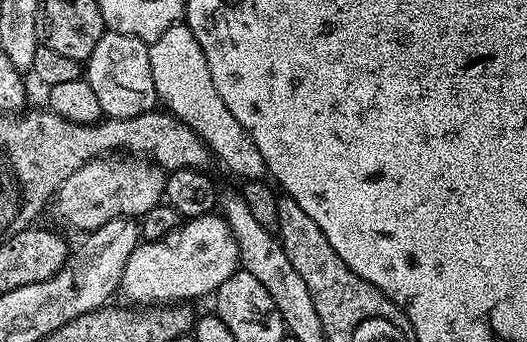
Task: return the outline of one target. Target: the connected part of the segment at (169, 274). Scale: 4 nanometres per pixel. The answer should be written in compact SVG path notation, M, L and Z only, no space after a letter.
M209 214L193 220L185 219L161 240L144 240L137 244L122 272L118 292L132 306L176 306L181 302L192 302L188 300L196 300L199 296L211 297L220 289L222 282L226 282L226 278L233 276L239 268L238 242L234 242L230 226L223 215Z

